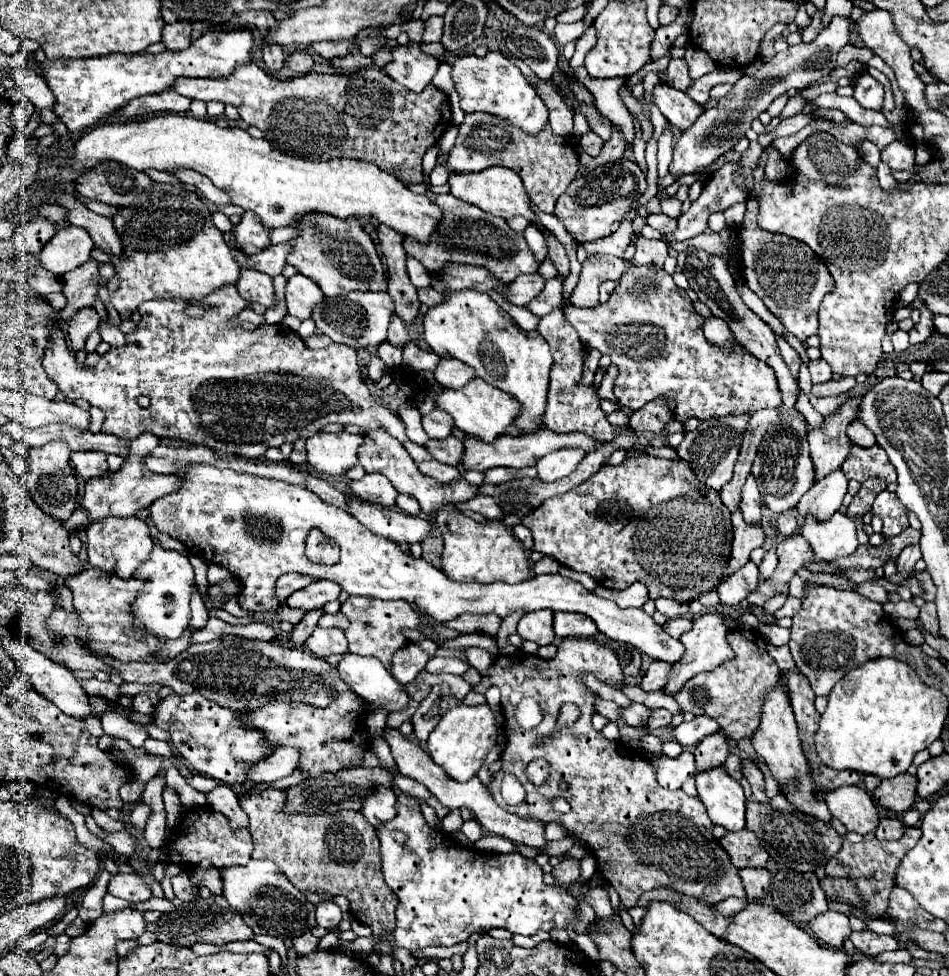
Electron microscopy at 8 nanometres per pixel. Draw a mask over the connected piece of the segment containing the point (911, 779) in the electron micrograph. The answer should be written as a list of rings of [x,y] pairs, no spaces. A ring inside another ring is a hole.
[[[905,772],[895,778],[883,780],[879,788],[873,792],[873,800],[879,806],[889,808],[893,812],[905,812],[915,802],[915,786],[917,786],[917,776]]]

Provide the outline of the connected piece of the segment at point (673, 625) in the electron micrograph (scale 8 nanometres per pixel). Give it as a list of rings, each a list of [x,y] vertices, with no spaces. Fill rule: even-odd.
[[[681,616],[681,618],[671,618],[671,620],[667,620],[665,624],[663,624],[663,630],[669,634],[669,636],[673,636],[673,638],[679,638],[683,632],[687,632],[687,630],[691,630],[691,618],[685,618],[685,616]]]

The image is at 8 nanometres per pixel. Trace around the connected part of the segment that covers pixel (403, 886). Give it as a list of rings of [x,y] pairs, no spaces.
[[[397,796],[397,816],[377,828],[381,840],[383,876],[389,888],[399,896],[395,946],[409,952],[417,952],[427,946],[453,946],[467,940],[471,934],[489,932],[491,928],[505,928],[513,934],[537,934],[551,930],[575,930],[579,924],[579,902],[563,886],[547,886],[543,882],[543,870],[533,858],[525,858],[519,852],[489,854],[471,852],[469,848],[455,844],[443,830],[433,830],[425,822],[419,802],[411,796]]]

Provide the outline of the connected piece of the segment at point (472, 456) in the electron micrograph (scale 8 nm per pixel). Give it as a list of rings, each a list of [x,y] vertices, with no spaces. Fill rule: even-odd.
[[[539,428],[537,432],[531,434],[523,434],[523,436],[499,436],[493,444],[485,444],[481,440],[475,440],[471,436],[467,436],[465,444],[465,454],[463,454],[463,466],[467,470],[489,470],[495,466],[509,466],[509,468],[525,468],[525,466],[535,466],[535,462],[549,454],[555,452],[559,448],[581,448],[585,454],[593,452],[595,448],[599,448],[599,444],[603,444],[601,440],[595,440],[591,436],[583,436],[583,432],[575,432],[575,434],[557,434],[557,432],[549,432],[547,428]]]

